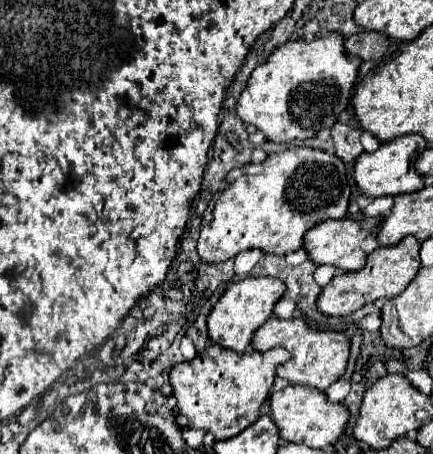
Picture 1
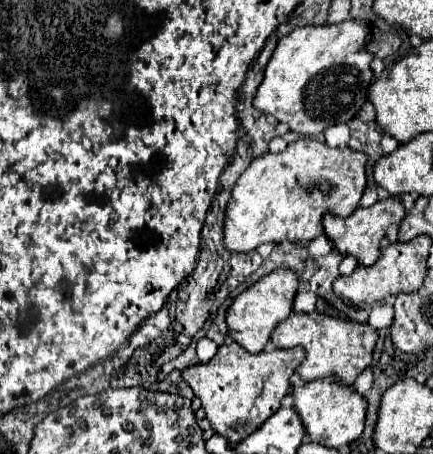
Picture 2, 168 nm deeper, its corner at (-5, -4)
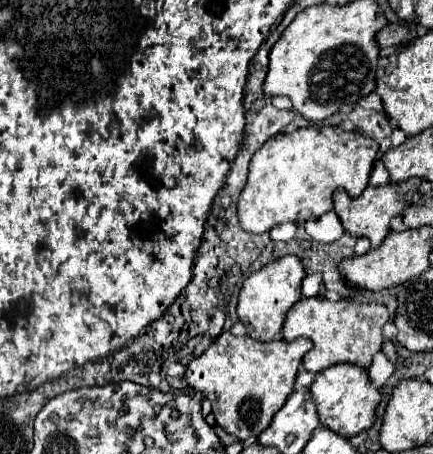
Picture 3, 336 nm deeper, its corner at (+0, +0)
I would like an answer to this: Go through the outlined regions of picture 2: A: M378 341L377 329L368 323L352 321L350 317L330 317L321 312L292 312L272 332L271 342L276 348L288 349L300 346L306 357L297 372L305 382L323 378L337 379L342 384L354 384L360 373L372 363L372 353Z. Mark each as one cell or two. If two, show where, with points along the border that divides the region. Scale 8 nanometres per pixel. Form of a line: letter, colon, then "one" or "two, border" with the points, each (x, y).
A: one

